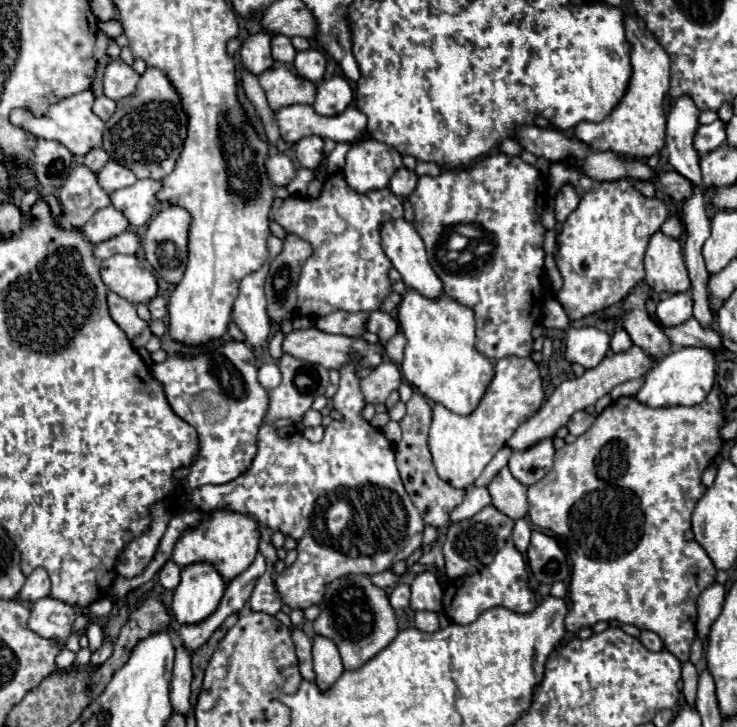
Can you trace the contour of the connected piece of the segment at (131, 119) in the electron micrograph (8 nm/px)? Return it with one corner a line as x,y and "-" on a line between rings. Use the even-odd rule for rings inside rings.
146,68
140,76
138,88
130,98
118,102
114,116
106,122
104,150
112,160
128,166
136,178
166,178
184,148
188,132
188,114
182,108
180,94
172,86
170,78
158,68

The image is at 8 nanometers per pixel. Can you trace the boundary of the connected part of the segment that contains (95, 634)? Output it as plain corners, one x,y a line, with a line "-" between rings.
90,622
88,630
86,630
86,636
90,640
90,650
94,652
100,644
102,644
102,638
104,638
104,632
102,632
102,626
96,624
96,622

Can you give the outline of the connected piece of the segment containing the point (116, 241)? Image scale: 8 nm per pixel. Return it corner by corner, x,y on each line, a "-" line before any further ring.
122,232
110,240
104,240
100,244
92,244
92,252
98,260
110,258
112,254
136,254
140,248
140,240
132,232

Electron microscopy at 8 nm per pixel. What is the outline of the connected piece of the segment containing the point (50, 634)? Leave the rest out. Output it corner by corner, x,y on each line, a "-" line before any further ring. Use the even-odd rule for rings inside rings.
42,598
32,604
32,618
28,626
44,638
58,638
60,642
66,642
76,616
78,614
70,604
56,598

